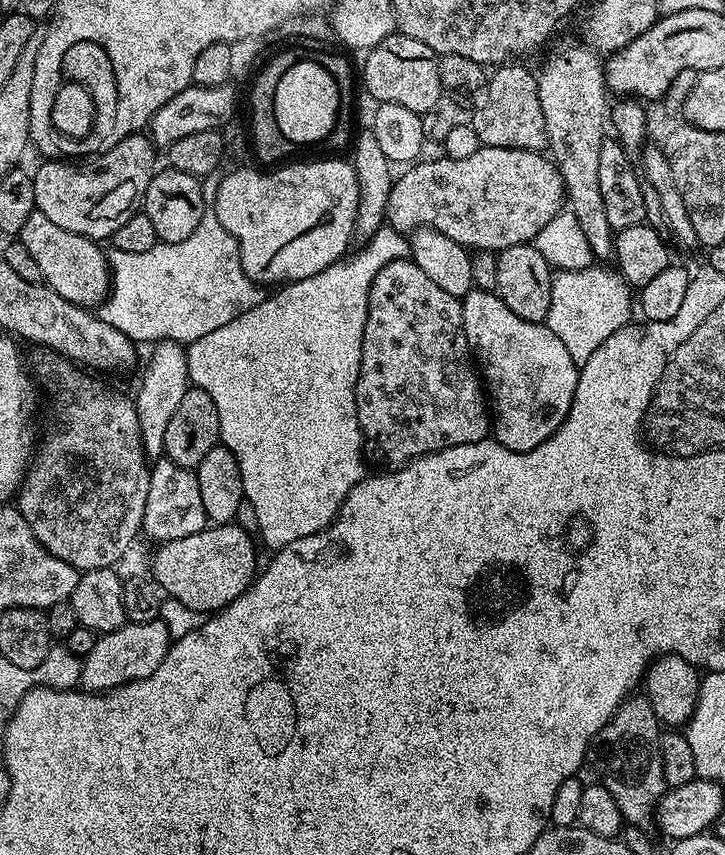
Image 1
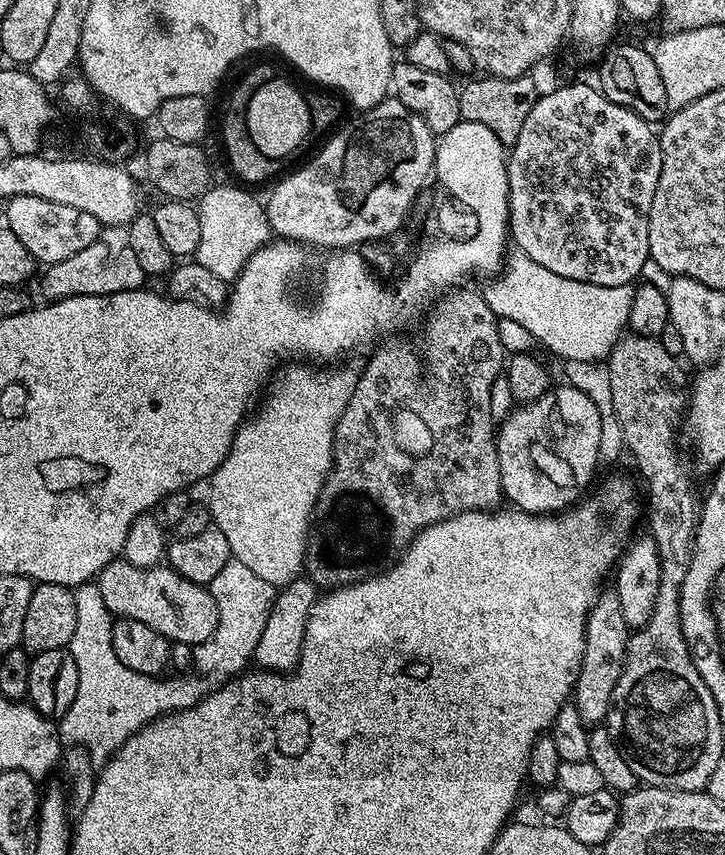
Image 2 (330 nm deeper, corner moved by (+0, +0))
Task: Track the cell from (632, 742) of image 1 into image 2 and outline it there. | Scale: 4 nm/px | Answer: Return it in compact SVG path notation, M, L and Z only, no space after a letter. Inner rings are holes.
M601 591L586 622L586 646L574 689L574 705L585 726L600 726L605 723L612 705L614 686L624 669L629 635L630 630L626 626L626 618L622 618L622 606L618 606L615 591Z

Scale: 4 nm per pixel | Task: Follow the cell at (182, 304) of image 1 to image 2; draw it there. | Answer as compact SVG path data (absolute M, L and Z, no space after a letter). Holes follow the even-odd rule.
M212 186L202 195L197 205L201 223L201 241L195 261L208 268L225 282L235 281L245 263L260 248L271 241L272 231L263 203L240 186Z

